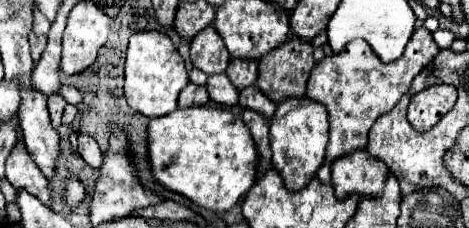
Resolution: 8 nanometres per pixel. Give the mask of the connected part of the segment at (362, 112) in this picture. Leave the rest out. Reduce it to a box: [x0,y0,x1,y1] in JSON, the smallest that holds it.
[307,28,437,160]

